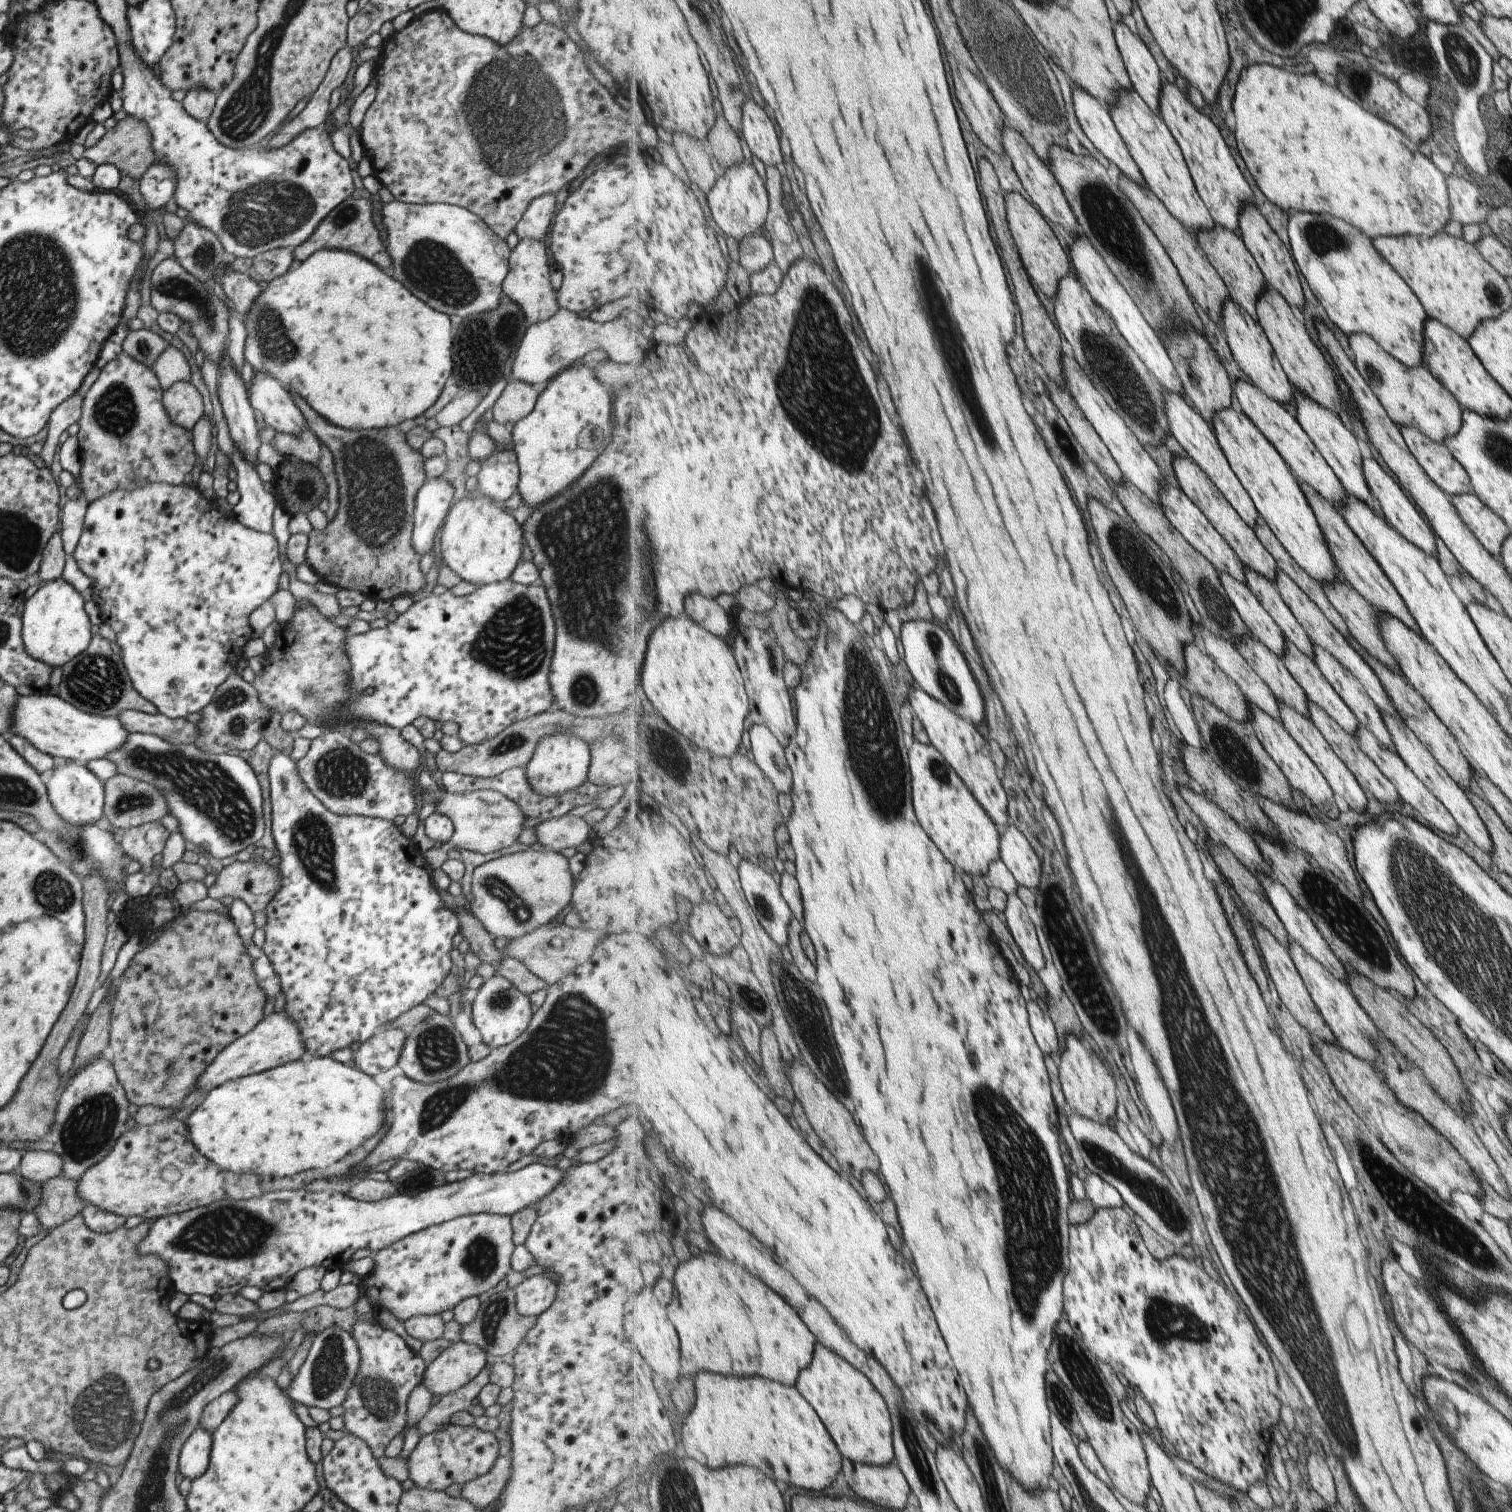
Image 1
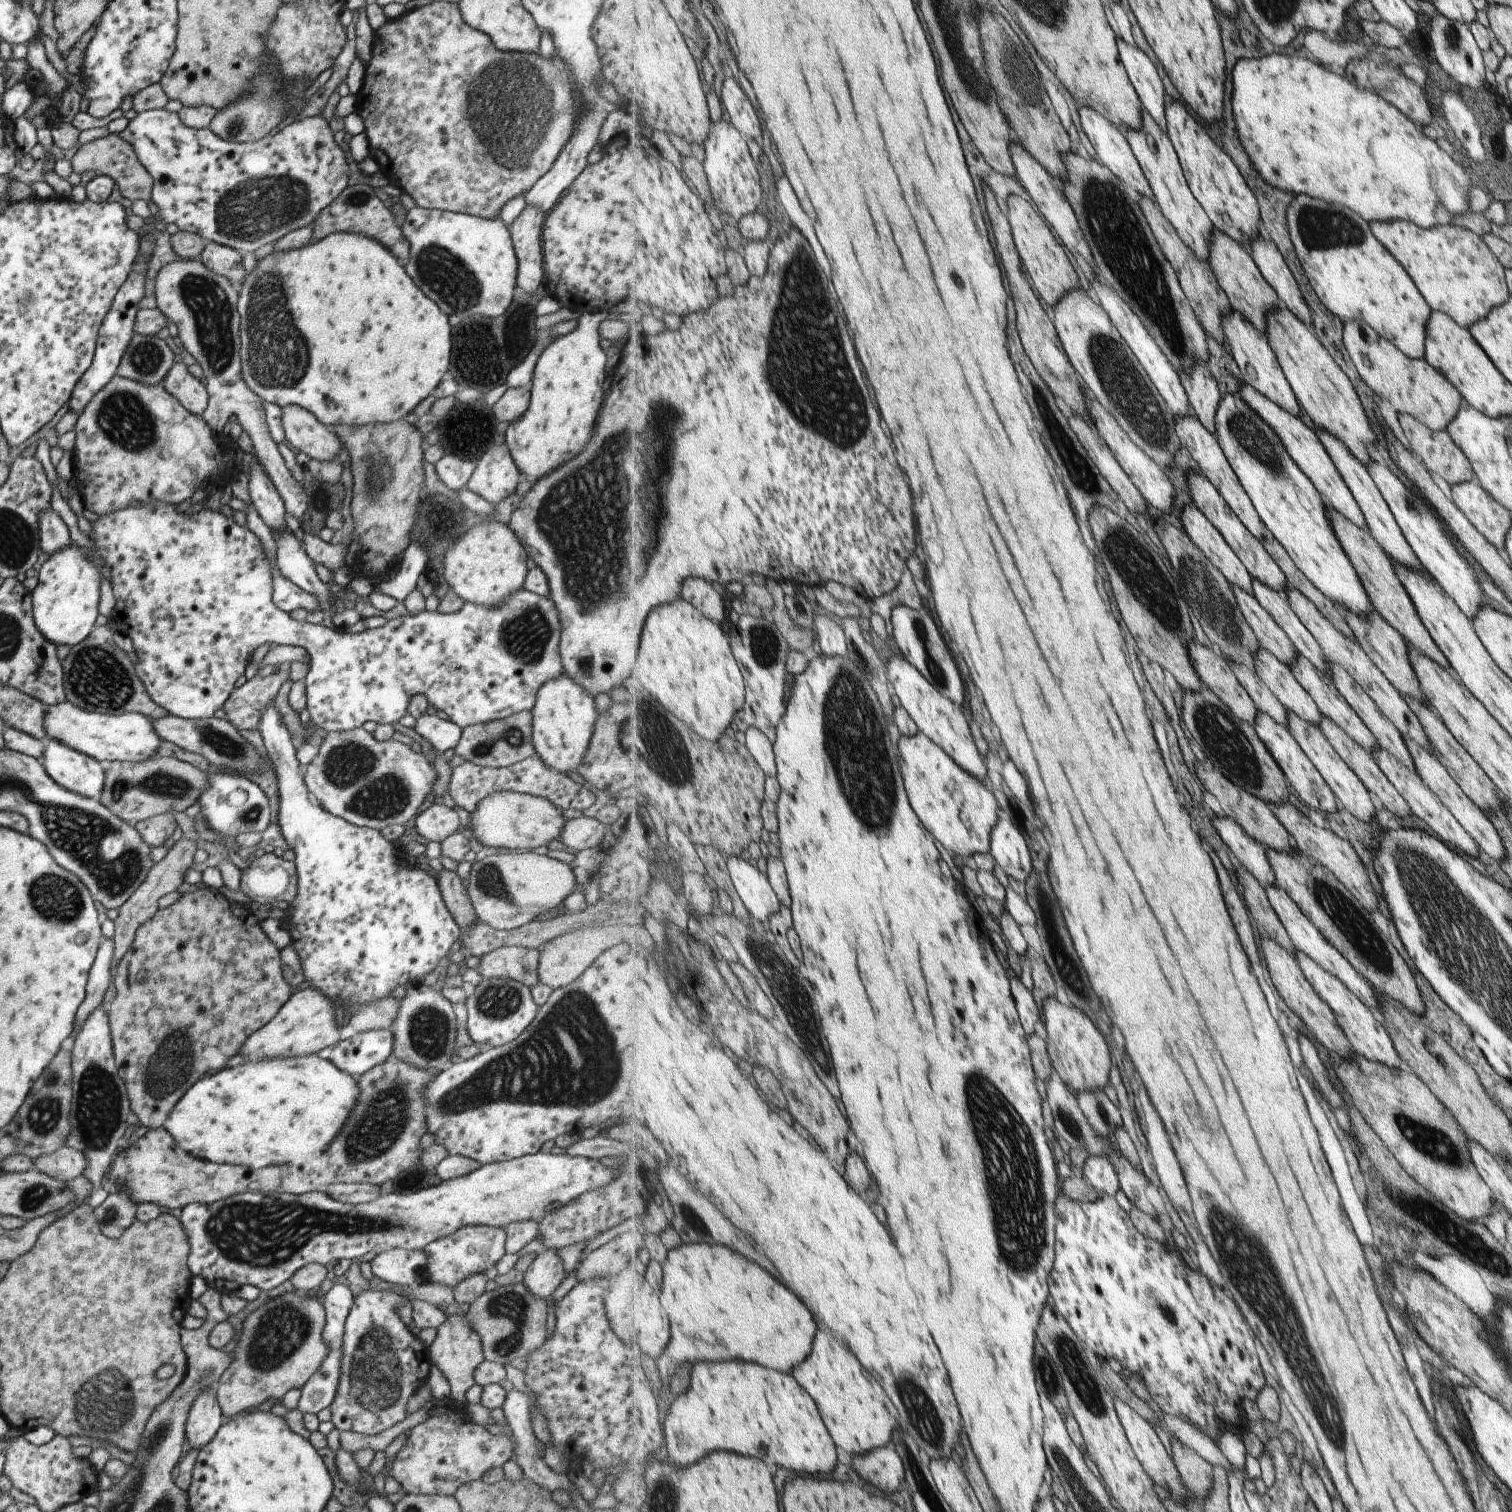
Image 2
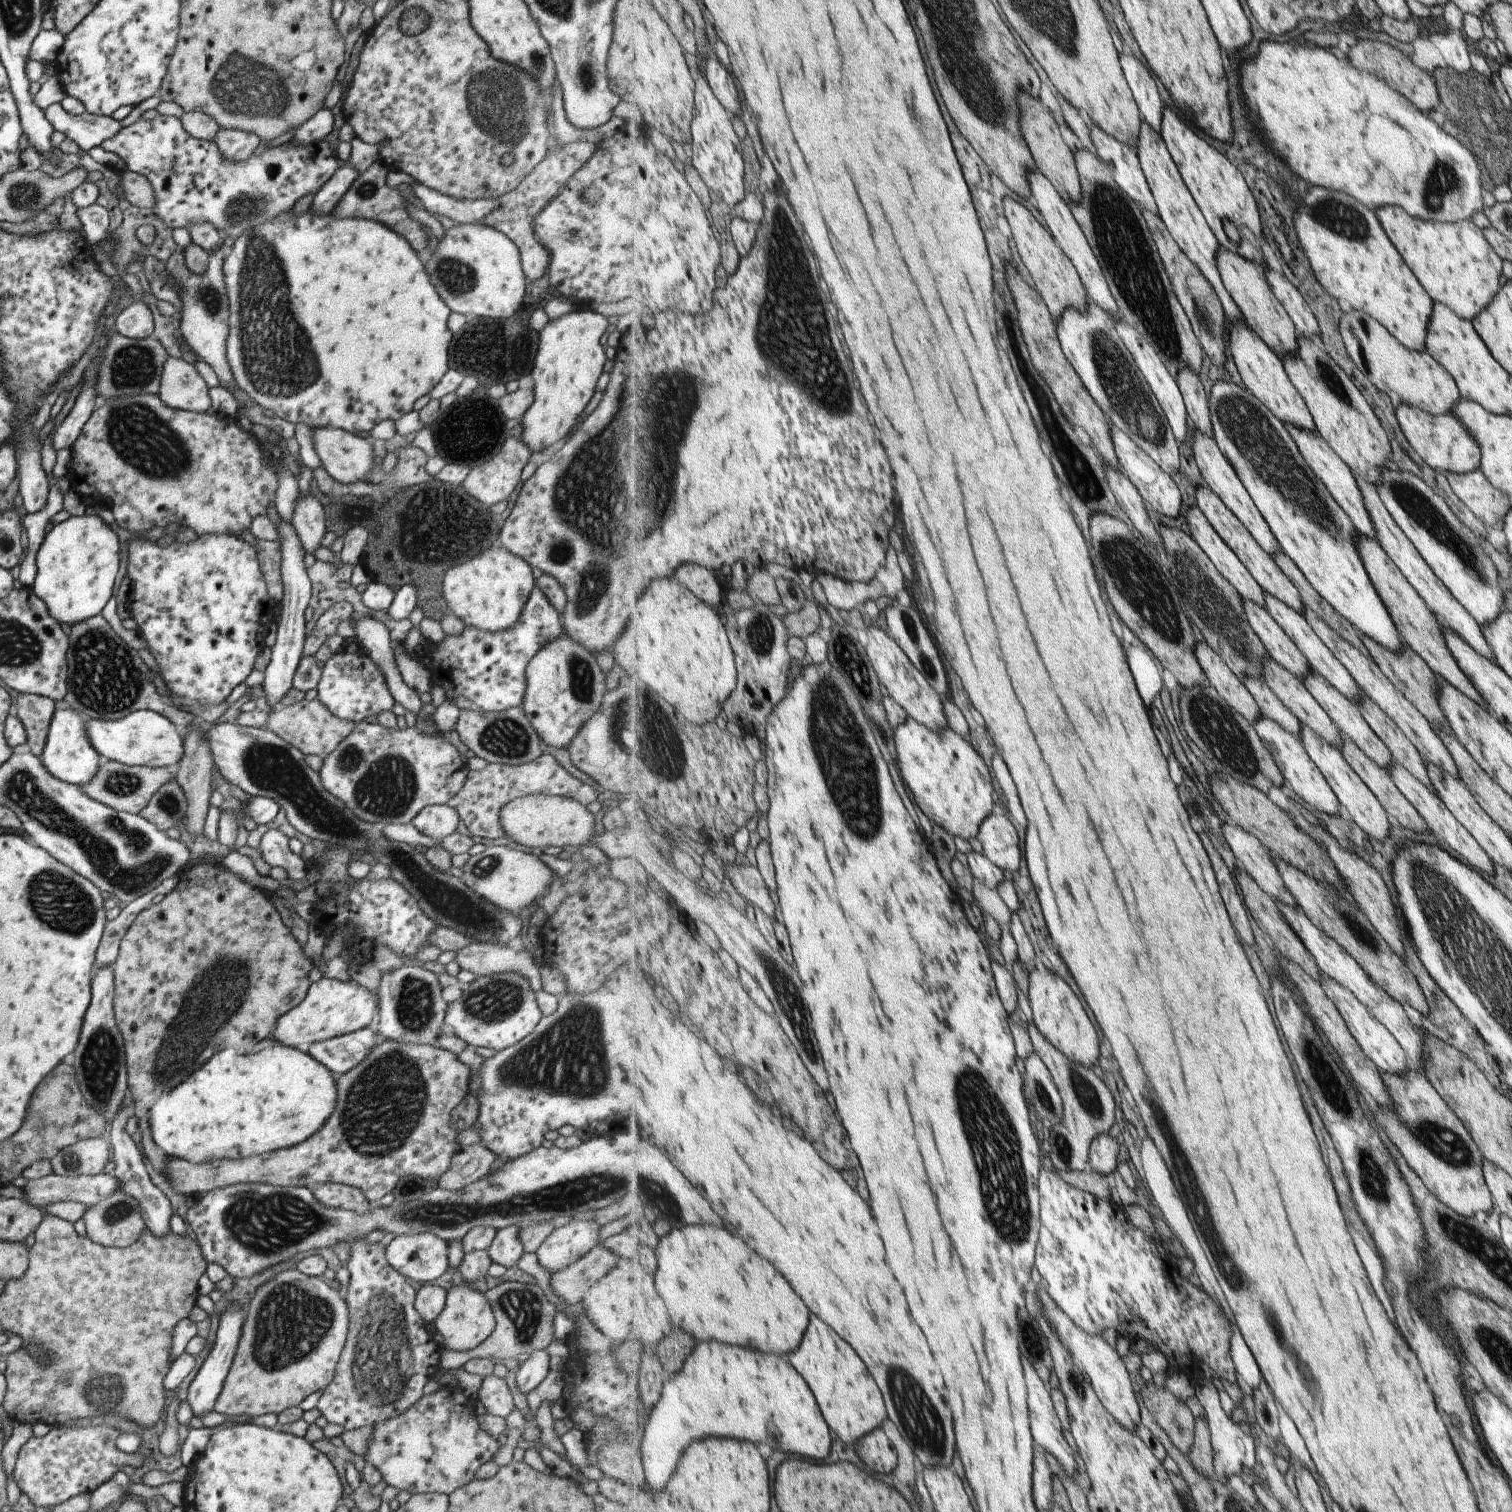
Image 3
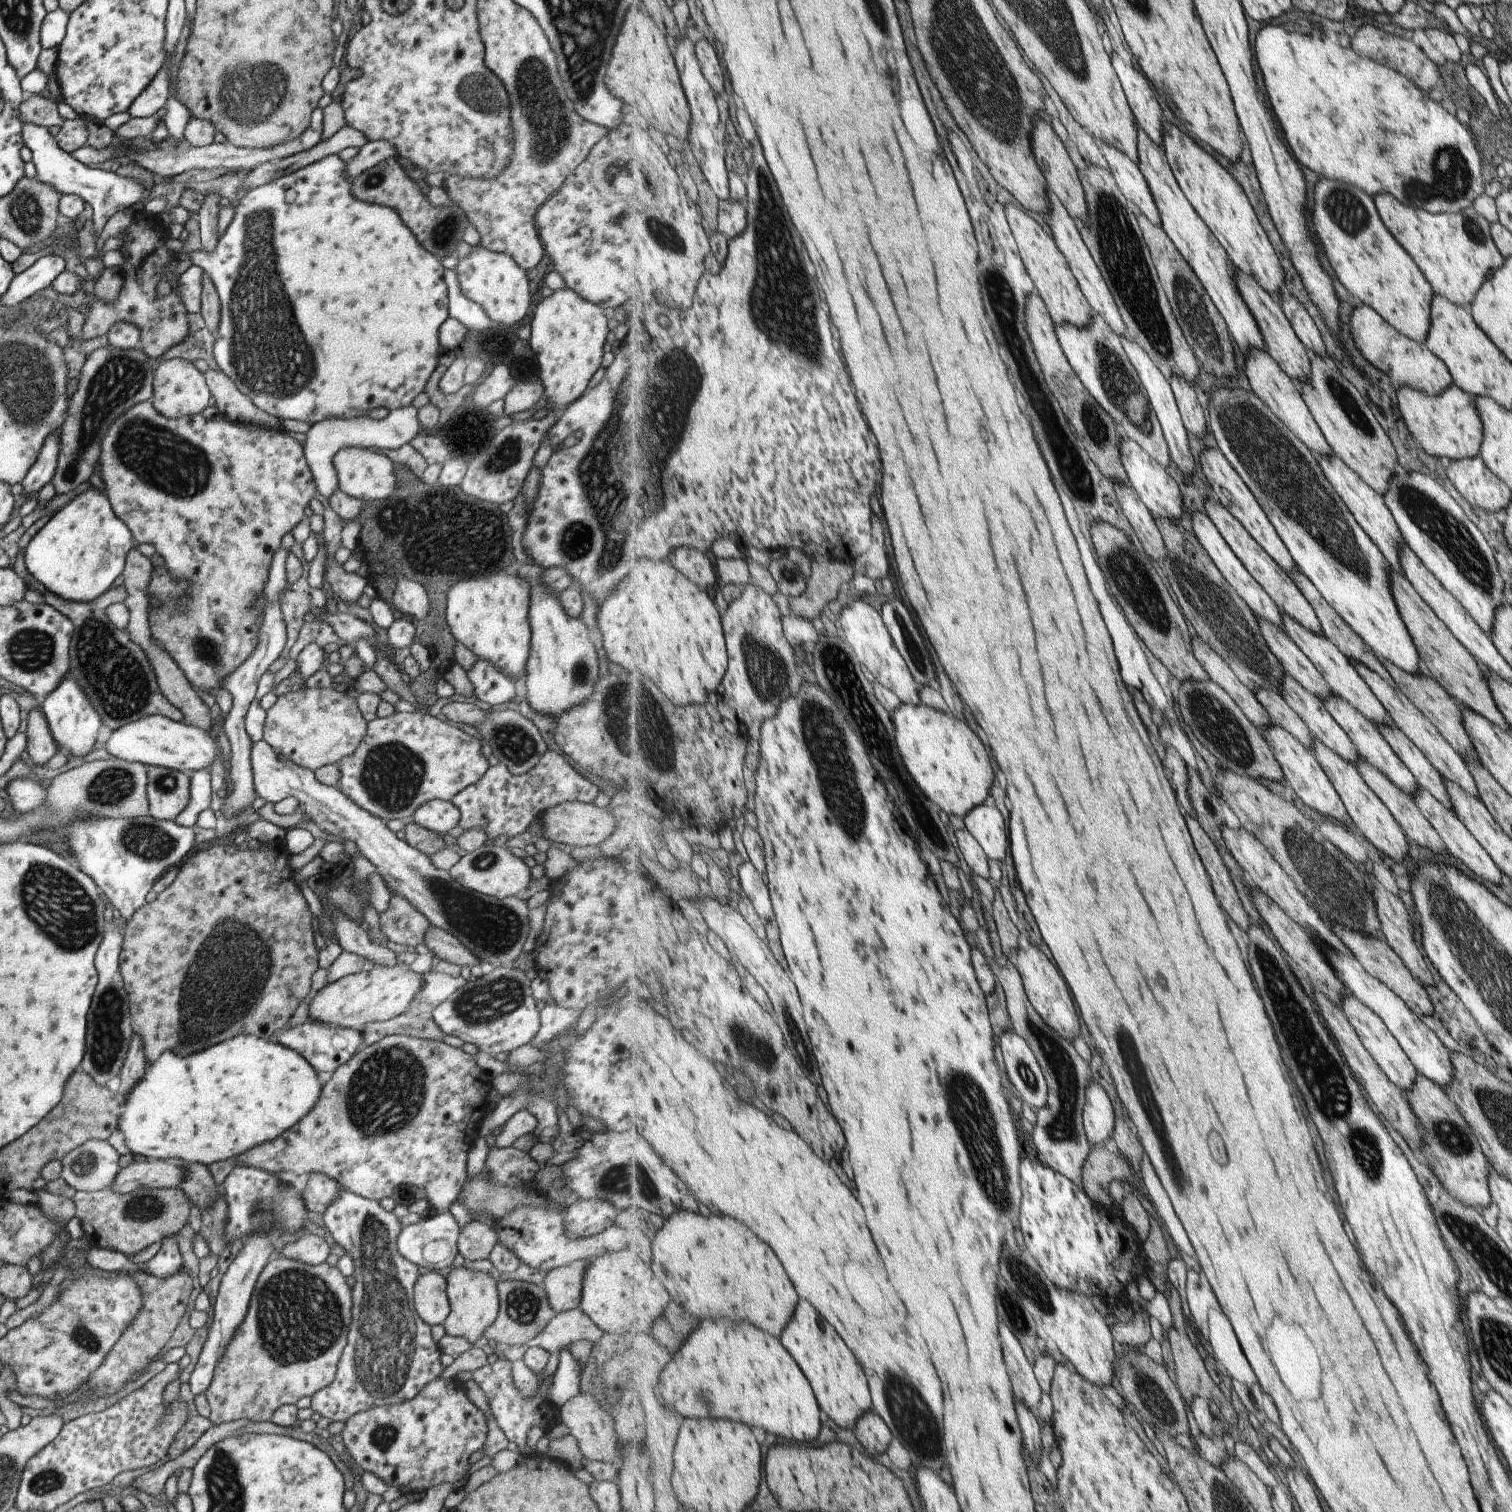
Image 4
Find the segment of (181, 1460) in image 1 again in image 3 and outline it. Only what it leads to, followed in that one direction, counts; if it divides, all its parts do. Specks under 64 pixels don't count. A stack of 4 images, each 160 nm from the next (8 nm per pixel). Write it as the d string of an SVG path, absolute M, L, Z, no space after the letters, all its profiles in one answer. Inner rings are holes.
M230 1305L225 1311L221 1311L222 1315L216 1328L216 1339L213 1342L213 1346L188 1386L185 1399L191 1408L192 1416L200 1418L203 1414L213 1410L216 1398L219 1396L222 1387L222 1382L233 1360L239 1340L240 1328L243 1325L243 1310L245 1309L238 1305Z

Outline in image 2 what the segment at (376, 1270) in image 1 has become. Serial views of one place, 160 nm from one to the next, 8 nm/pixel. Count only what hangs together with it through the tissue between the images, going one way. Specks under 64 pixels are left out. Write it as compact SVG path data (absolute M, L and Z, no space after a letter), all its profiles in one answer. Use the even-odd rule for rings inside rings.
M468 1224L429 1241L422 1250L426 1254L426 1270L422 1281L441 1284L453 1290L456 1284L474 1273L492 1275L494 1264L505 1254L506 1232L480 1224Z

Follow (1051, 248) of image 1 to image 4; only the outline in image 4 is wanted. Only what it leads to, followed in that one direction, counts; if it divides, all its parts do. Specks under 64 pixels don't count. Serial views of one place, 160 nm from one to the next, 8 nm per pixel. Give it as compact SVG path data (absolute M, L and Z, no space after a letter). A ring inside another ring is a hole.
M1009 203L1006 206L1006 217L1018 242L1029 276L1033 279L1038 292L1046 302L1055 324L1071 323L1081 328L1089 326L1093 316L1091 303L1082 291L1076 274L1065 258L1065 253L1059 250L1060 245L1055 244L1054 236L1049 236L1043 230L1043 226L1035 218L1031 218L1019 203Z

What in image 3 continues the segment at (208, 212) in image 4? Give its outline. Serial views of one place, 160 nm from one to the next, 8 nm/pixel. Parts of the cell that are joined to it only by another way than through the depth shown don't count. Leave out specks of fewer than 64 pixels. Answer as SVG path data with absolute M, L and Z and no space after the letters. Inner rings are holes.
M218 127L214 134L213 141L221 154L232 161L246 159L262 142L256 134L243 129L222 129L221 127Z

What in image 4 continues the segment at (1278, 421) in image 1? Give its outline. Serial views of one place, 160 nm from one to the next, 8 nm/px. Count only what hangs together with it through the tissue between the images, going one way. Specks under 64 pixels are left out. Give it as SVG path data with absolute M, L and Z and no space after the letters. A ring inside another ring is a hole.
M1317 455L1316 461L1320 465L1321 472L1332 485L1333 490L1337 492L1337 496L1341 496L1341 500L1345 500L1345 506L1349 508L1349 512L1353 512L1353 516L1357 516L1357 524L1361 524L1361 528L1365 528L1365 532L1369 532L1369 536L1373 536L1373 542L1377 544L1377 548L1381 548L1381 552L1385 552L1385 560L1389 560L1388 564L1391 569L1400 572L1400 563L1396 550L1399 545L1403 545L1404 540L1401 538L1400 529L1397 528L1396 521L1393 520L1392 513L1389 512L1387 505L1384 503L1383 495L1377 493L1374 489L1369 488L1361 477L1353 472L1338 456Z

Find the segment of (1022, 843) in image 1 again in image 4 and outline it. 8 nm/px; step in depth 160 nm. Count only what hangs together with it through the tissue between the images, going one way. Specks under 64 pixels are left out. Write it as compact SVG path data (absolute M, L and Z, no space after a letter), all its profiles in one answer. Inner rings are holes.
M982 804L963 818L966 829L993 860L1005 860L1009 854L1009 830L1001 810L995 804Z

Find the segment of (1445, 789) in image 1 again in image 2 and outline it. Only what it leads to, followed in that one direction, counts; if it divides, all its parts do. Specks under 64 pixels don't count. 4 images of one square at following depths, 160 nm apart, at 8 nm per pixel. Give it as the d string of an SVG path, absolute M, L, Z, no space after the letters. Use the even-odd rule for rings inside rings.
M1403 736L1403 739L1407 745L1408 752L1411 754L1414 770L1423 781L1423 784L1445 805L1445 808L1453 815L1459 826L1465 832L1468 832L1470 837L1473 837L1478 848L1481 848L1487 856L1499 862L1504 857L1505 851L1495 826L1487 820L1487 817L1483 814L1483 810L1476 804L1473 804L1473 801L1469 800L1468 796L1465 796L1465 793L1458 787L1456 781L1449 776L1444 765L1437 760L1434 754L1426 751L1421 745L1415 744L1408 736Z

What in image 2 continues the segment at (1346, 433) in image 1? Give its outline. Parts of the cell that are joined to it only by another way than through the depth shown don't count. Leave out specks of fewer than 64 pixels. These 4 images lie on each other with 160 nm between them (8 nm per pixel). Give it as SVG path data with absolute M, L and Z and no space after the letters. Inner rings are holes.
M1314 427L1312 430L1315 432L1317 438L1320 439L1320 443L1324 445L1324 448L1328 451L1329 456L1331 456L1332 463L1335 465L1337 472L1340 473L1341 480L1344 480L1348 491L1352 493L1352 496L1356 499L1356 503L1364 515L1364 521L1368 525L1367 531L1377 540L1380 547L1389 557L1399 561L1406 567L1423 569L1420 566L1420 561L1417 560L1415 553L1412 551L1412 547L1408 544L1407 539L1403 535L1403 530L1399 527L1399 523L1392 516L1392 511L1388 508L1383 494L1381 494L1376 487L1376 483L1372 480L1367 466L1335 435L1319 427Z

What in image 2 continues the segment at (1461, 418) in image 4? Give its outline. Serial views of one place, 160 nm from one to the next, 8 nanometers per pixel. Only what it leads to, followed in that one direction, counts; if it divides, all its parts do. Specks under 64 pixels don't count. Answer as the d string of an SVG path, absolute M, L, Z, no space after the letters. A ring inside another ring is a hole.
M1398 413L1397 416L1403 434L1407 442L1409 442L1409 448L1417 454L1417 458L1423 462L1424 467L1429 472L1441 476L1449 486L1474 480L1475 476L1465 455L1462 453L1462 450L1455 446L1445 430L1433 432L1407 413Z

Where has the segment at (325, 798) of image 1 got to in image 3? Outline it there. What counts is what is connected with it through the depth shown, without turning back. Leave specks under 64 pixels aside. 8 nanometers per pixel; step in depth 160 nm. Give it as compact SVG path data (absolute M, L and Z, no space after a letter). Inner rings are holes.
M359 721L328 755L322 757L317 774L325 792L339 799L354 817L366 823L386 825L409 823L427 805L447 805L447 801L461 788L467 771L455 747L445 742L437 732L435 736L424 736L414 726L405 730L386 729L376 723Z

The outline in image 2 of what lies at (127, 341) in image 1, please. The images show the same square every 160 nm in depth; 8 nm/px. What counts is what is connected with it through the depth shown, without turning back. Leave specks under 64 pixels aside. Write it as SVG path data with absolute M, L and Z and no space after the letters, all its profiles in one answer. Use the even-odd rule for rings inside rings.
M133 333L116 374L141 384L160 384L173 364L173 352L155 335Z

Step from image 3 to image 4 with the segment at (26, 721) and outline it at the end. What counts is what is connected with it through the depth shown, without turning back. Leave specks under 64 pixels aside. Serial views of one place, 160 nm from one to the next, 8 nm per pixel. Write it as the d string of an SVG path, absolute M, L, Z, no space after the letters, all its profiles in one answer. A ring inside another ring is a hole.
M35 707L27 714L27 726L25 752L33 761L33 764L45 764L53 756L58 748L50 735L44 714Z

